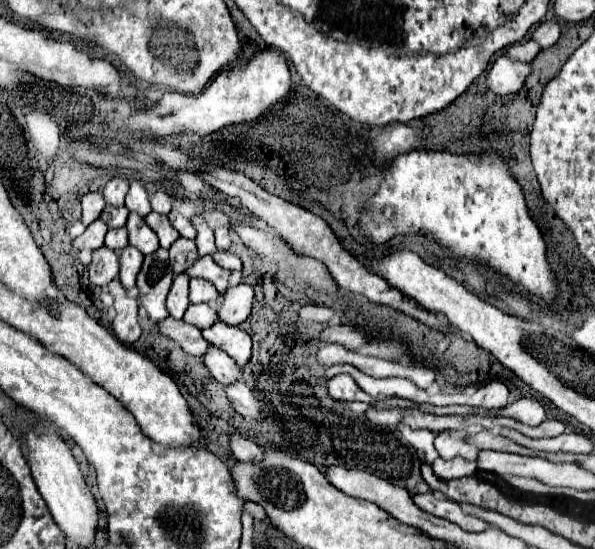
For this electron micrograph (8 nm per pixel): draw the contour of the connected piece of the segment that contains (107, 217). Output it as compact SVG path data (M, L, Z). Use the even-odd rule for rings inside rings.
M106 204L102 216L100 216L110 228L120 228L126 224L126 218L128 218L128 208L126 206L112 206L112 204Z

